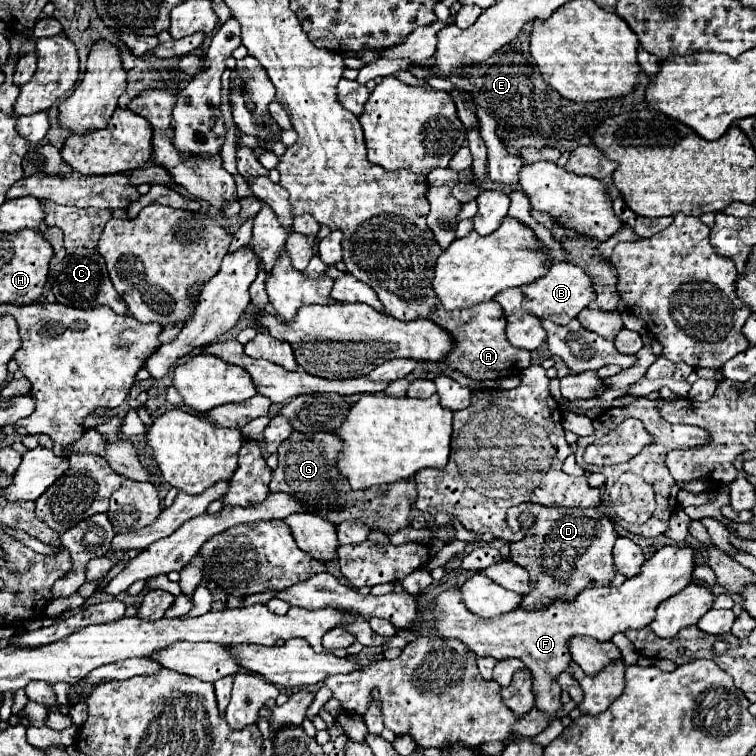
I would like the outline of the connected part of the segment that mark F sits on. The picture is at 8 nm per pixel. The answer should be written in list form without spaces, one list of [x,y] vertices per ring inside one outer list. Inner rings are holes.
[[[665,546],[657,550],[641,568],[641,576],[625,580],[619,588],[615,586],[599,586],[587,588],[577,594],[571,602],[555,600],[547,608],[541,610],[523,610],[517,608],[513,612],[495,616],[495,618],[479,618],[465,608],[461,592],[457,588],[445,590],[437,596],[437,604],[433,604],[435,628],[441,638],[457,638],[477,656],[493,656],[495,660],[519,658],[533,676],[533,694],[535,706],[541,708],[555,718],[555,712],[561,708],[561,686],[557,684],[557,676],[569,666],[569,648],[567,642],[571,636],[591,636],[595,640],[607,642],[615,634],[625,632],[629,628],[641,630],[655,618],[657,606],[681,592],[693,578],[693,550],[689,546]]]

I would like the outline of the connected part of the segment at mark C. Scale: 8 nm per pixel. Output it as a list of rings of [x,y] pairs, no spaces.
[[[77,248],[75,252],[67,254],[55,266],[53,276],[51,276],[51,290],[57,298],[57,302],[65,304],[65,306],[75,306],[75,308],[83,308],[83,310],[89,310],[95,306],[109,306],[117,314],[127,314],[125,302],[121,300],[121,296],[117,294],[117,290],[113,288],[111,280],[107,276],[103,256],[91,248]]]

